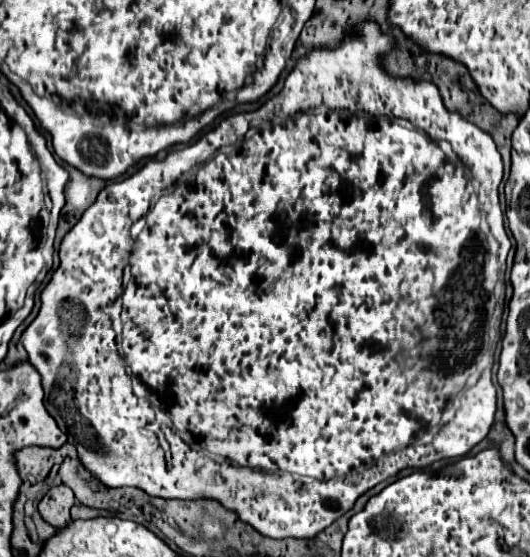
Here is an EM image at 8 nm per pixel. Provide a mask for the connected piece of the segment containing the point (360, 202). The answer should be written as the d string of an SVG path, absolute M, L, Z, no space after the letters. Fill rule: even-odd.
M365 19L365 21L359 21L359 23L355 23L355 25L353 25L353 27L349 27L349 29L347 29L347 33L345 33L345 35L343 35L343 39L341 39L341 43L339 43L339 45L337 45L337 47L335 47L335 49L331 49L331 47L315 47L315 49L311 49L311 51L307 51L307 53L305 53L305 55L303 55L303 57L301 57L301 59L299 59L299 61L297 61L297 65L295 65L295 69L293 69L293 71L291 71L291 73L289 73L289 77L287 77L287 79L285 79L285 85L283 85L283 89L281 89L281 93L279 93L279 95L275 95L275 97L271 97L271 99L267 99L267 101L265 101L265 103L263 103L263 107L259 107L259 109L257 109L257 111L251 111L251 113L237 113L237 115L231 115L231 117L227 117L227 119L223 119L223 121L221 121L221 123L219 123L219 127L215 127L215 129L211 129L211 131L209 131L209 133L205 133L205 135L201 135L201 137L199 137L199 141L195 141L195 143L193 143L193 145L189 145L189 147L183 147L183 149L175 149L175 151L171 151L171 153L169 153L169 155L167 155L167 157L165 157L165 159L163 159L163 161L157 161L157 159L151 159L151 161L147 161L147 163L145 163L145 165L143 165L143 167L141 167L141 169L139 169L139 171L137 171L137 173L135 173L135 175L131 175L131 177L129 177L129 179L125 179L125 181L117 181L117 183L111 183L111 185L107 185L107 187L103 187L103 189L101 189L101 193L99 193L99 197L97 197L97 201L95 201L95 203L93 203L93 205L91 205L91 207L89 207L89 209L87 209L87 211L85 211L85 213L83 213L83 217L81 217L81 219L79 219L79 223L77 223L77 225L75 225L75 227L73 227L73 229L71 229L71 231L69 231L69 233L67 233L67 235L65 235L65 237L63 237L63 241L61 241L61 249L59 249L59 257L61 257L61 265L59 265L59 267L57 267L57 271L55 271L55 273L53 273L53 277L51 277L51 281L49 281L49 283L47 283L47 287L45 287L45 289L43 289L43 293L41 293L41 303L43 303L43 305L41 305L41 311L39 311L39 315L37 315L37 317L35 317L35 319L33 319L33 323L31 323L31 325L29 325L29 327L27 327L27 329L25 329L25 331L23 331L23 335L21 335L21 343L23 343L23 347L25 347L25 351L27 351L27 353L29 353L29 361L31 361L31 363L33 363L33 365L35 365L35 369L37 369L37 371L39 371L39 373L41 373L41 377L43 377L43 389L45 389L45 407L47 407L47 411L49 411L49 415L51 415L51 417L53 417L53 419L55 419L55 421L57 421L57 423L59 423L59 427L61 427L61 429L63 429L63 431L67 431L67 437L69 437L69 441L71 441L71 443L73 443L73 445L75 445L75 447L77 447L77 453L79 453L79 459L81 459L81 463L83 463L83 467L85 467L85 469L87 469L87 471L89 471L89 473L91 473L91 475L95 475L95 477L97 477L97 479L99 479L99 481L101 481L101 483L103 483L103 485L107 485L107 487L139 487L139 489L143 489L143 491L145 491L145 493L147 493L147 495L151 495L151 497L163 497L163 499L199 499L199 497L211 497L211 499L217 499L217 501L221 501L221 503L223 503L223 507L227 507L227 509L233 509L233 511L237 511L237 513L239 513L239 517L241 517L241 519L243 519L243 521L245 521L245 523L249 523L249 525L251 525L251 527L255 527L255 529L257 529L257 531L259 531L259 533L261 533L261 535L265 535L265 537L271 537L271 539L287 539L287 537L303 537L303 539L311 539L311 537L315 537L315 535L317 535L317 533L319 533L319 531L323 531L323 529L325 529L325 527L329 527L329 525L331 525L331 523L333 523L333 521L335 521L335 519L339 519L339 517L341 517L341 515L343 515L343 513L347 513L347 511L349 511L349 509L351 509L351 507L353 507L353 503L355 503L355 501L357 501L357 497L359 497L359 495L363 495L363 493L365 493L365 491L369 491L369 489L371 489L371 487L375 487L375 485L377 485L377 483L381 483L381 481L385 481L385 479L389 479L389 477L393 477L393 475L397 475L397 471L401 471L401 469L405 469L405 468L408 468L408 467L410 467L410 468L418 468L418 469L422 469L422 468L426 468L426 467L427 467L427 465L431 465L431 463L433 463L433 461L439 461L439 459L445 459L445 457L463 457L463 456L465 456L465 455L467 455L467 453L469 453L469 451L471 451L471 449L473 449L473 447L475 447L475 445L477 445L477 443L479 443L479 441L483 441L483 439L485 439L485 437L487 437L487 433L489 433L489 429L491 429L491 425L493 425L493 417L495 417L495 385L494 385L494 384L493 384L493 381L492 381L492 367L493 367L493 361L494 361L494 360L493 360L493 354L492 354L492 352L491 352L491 355L490 355L490 356L489 356L489 354L490 354L490 352L489 352L489 353L488 353L488 354L485 354L485 352L481 352L481 351L493 351L493 345L491 345L491 337L489 337L489 329L487 329L487 323L489 323L489 319L491 319L491 313L493 313L493 311L495 311L495 307L497 307L497 305L495 305L495 303L497 303L497 299L495 299L495 293L493 293L493 289L495 289L495 281L497 281L497 279L499 279L499 269L497 269L497 273L495 273L495 263L500 263L500 266L501 266L501 270L502 270L502 271L505 271L505 268L506 268L506 259L507 259L507 253L509 253L509 247L511 247L511 241L509 241L509 237L507 237L507 233L505 233L505 221L503 221L503 211L501 211L501 207L499 207L499 191L497 191L497 189L499 189L499 183L501 183L501 179L503 179L503 163L501 163L501 155L499 155L499 151L497 151L497 145L495 145L495 141L493 141L493 137L491 137L491 135L489 135L489 133L487 133L487 131L483 131L483 129L479 129L479 127L477 127L477 125L473 125L473 123L471 123L471 121L467 121L467 119L463 119L463 115L461 115L461 113L455 113L455 111L449 111L449 109L445 109L445 105L443 105L443 99L441 99L441 95L439 95L439 89L437 89L437 87L435 87L435 83L429 83L429 81L417 81L417 79L411 79L411 77L395 77L395 75L391 75L391 73L389 73L389 71L387 71L387 69L385 69L385 67L383 67L383 59L385 59L385 57L387 57L387 55L389 55L389 53L391 53L391 51L393 51L393 49L395 49L395 45L397 45L397 43L395 43L395 37L391 37L391 35L387 35L387 33L381 33L381 27L379 27L379 23L377 23L377 21L375 21L375 19ZM149 211L153 211L153 215L155 215L155 229L157 229L157 239L155 239L155 235L151 235L151 255L149 255L149 257L151 257L151 259L149 259L149 265L141 265L141 263L139 263L139 265L133 265L133 267L137 267L137 269L131 269L131 268L130 268L130 266L129 266L129 265L127 265L127 263L129 263L129 261L131 261L131 247L133 247L133 240L134 240L134 241L135 241L135 239L139 239L139 243L143 243L143 239L147 239L147 231L151 231L151 213L149 213ZM141 217L142 217L142 218L144 218L144 219L145 219L145 222L146 222L146 225L145 225L145 229L132 229L132 227L131 227L131 225L133 225L133 223L135 223L135 221L137 221L137 219L141 219ZM123 279L124 279L124 281L129 281L129 280L130 280L130 279L131 279L131 281L129 281L129 285L125 285L125 291L123 291L123 355L125 355L125 359L127 359L127 361L129 361L129 363L126 363L126 361L125 361L125 359L123 359L123 357L121 357L121 355L119 355L119 353L117 353L117 345L115 345L115 332L116 332L116 334L117 334L117 335L116 335L116 341L117 341L117 343L118 343L118 345L120 345L120 344L121 344L121 340L122 340L122 338L121 338L121 333L122 333L122 322L121 322L121 320L120 320L120 315L121 315L121 312L122 312L122 300L121 300L121 298L118 298L118 299L117 299L117 297L119 297L119 295L121 295L121 289L123 289ZM205 451L209 451L209 453L217 453L217 455L221 455L221 457L225 457L225 459L229 459L229 461L233 461L233 463L237 463L237 465L233 465L233 463L229 463L229 461L225 461L225 463L217 463L217 461L215 461L215 459L211 459L211 457L209 457L209 455L205 455Z

